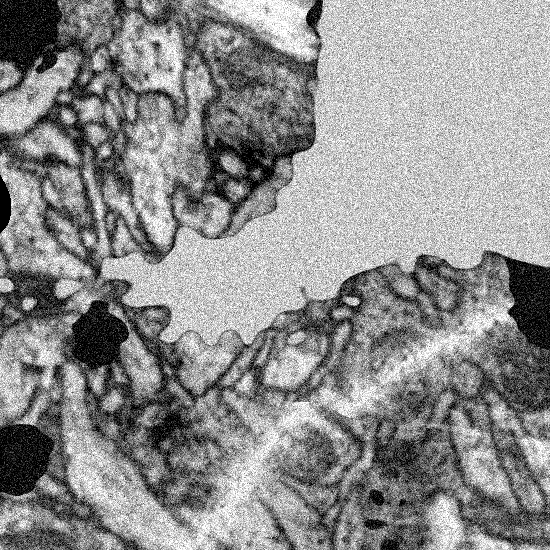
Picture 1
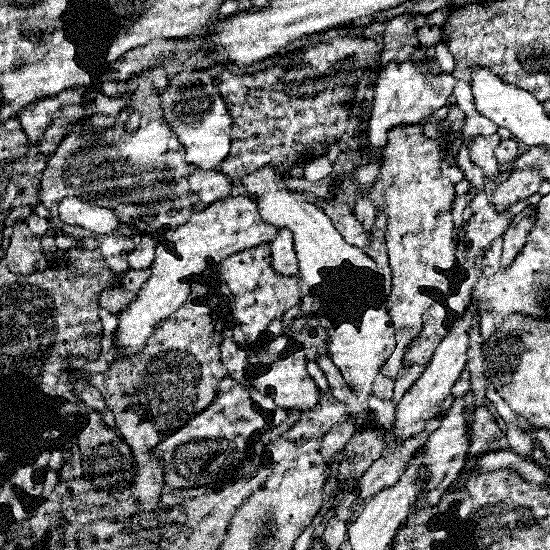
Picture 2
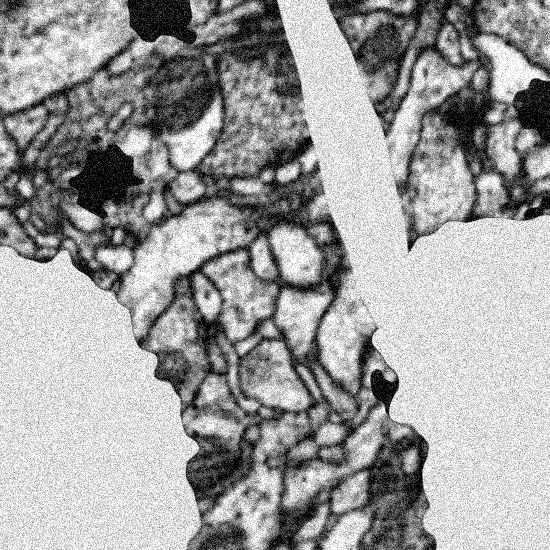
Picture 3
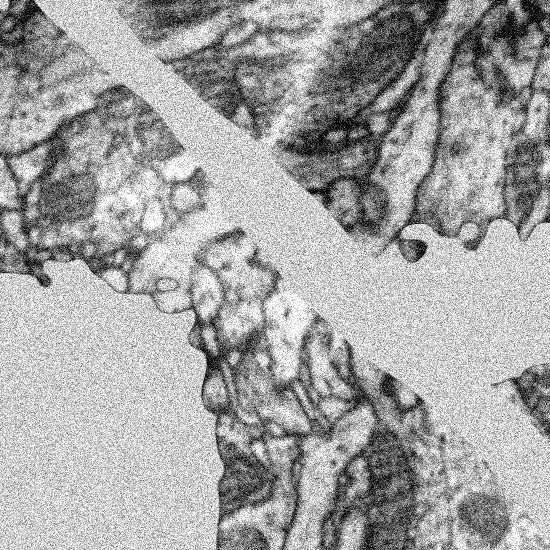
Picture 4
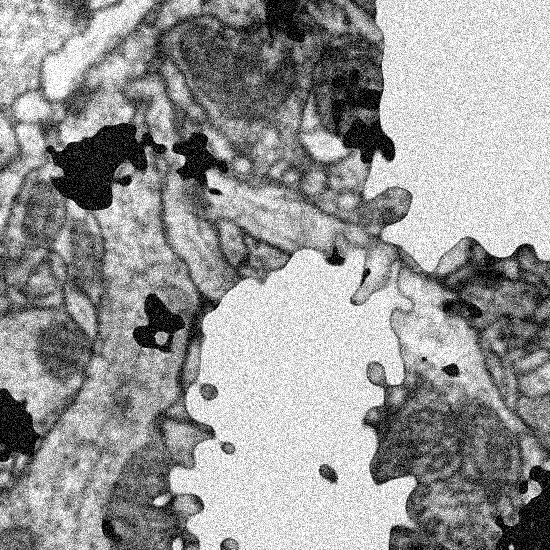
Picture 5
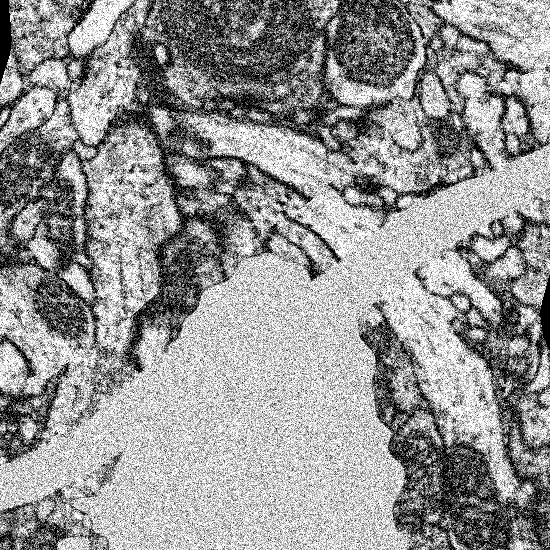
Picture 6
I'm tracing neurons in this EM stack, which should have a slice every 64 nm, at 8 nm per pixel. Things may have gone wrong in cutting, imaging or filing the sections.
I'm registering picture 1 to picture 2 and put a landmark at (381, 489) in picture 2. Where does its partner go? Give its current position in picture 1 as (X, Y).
(161, 496)

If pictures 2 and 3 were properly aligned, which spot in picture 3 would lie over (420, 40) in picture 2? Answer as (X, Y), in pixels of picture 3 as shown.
(451, 21)

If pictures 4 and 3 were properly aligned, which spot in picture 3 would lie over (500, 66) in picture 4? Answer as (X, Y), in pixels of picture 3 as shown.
(454, 150)

